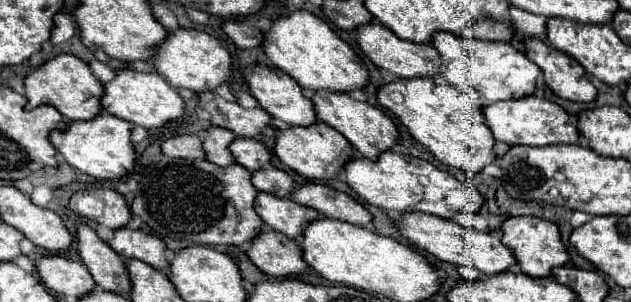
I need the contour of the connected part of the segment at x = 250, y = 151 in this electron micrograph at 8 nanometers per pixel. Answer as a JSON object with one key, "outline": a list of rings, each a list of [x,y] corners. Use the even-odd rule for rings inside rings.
{"outline":[[[236,137],[230,143],[230,153],[234,155],[234,161],[248,171],[258,171],[270,167],[270,151],[256,139],[250,137]]]}

